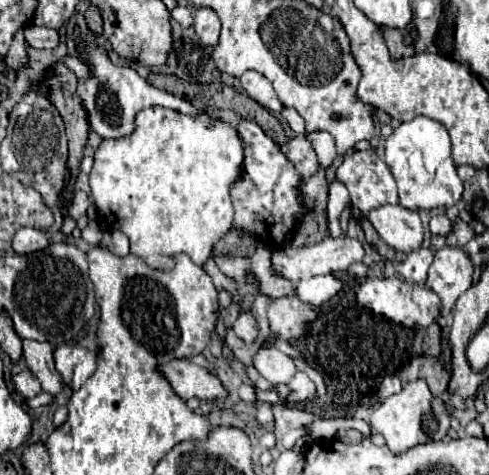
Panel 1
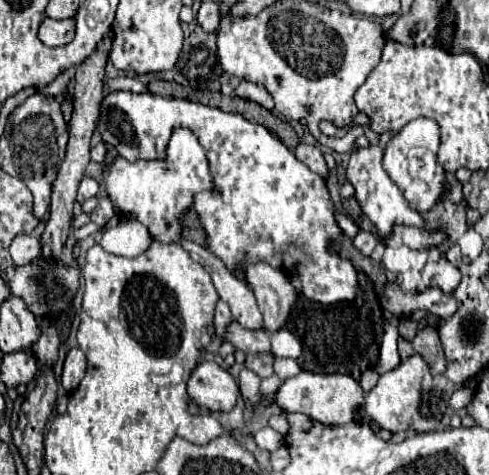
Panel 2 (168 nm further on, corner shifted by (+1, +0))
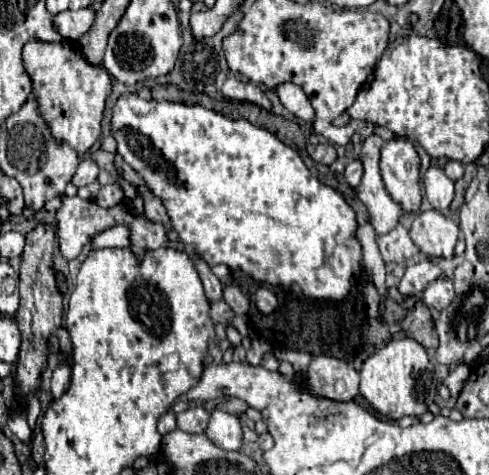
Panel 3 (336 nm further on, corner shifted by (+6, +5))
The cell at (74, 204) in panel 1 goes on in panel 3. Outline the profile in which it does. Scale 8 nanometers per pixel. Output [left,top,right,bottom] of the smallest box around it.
[72,158,98,188]

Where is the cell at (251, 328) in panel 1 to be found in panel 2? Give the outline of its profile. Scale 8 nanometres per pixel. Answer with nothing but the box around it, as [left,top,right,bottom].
[179,237,263,329]

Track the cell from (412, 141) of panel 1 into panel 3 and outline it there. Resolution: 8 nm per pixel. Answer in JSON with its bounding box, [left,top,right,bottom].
[380,138,420,212]

